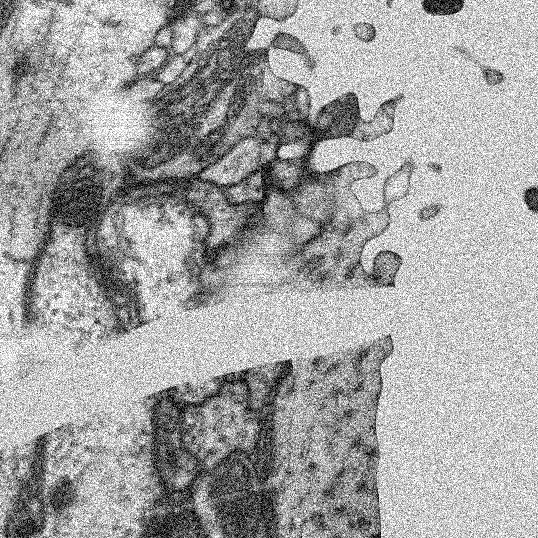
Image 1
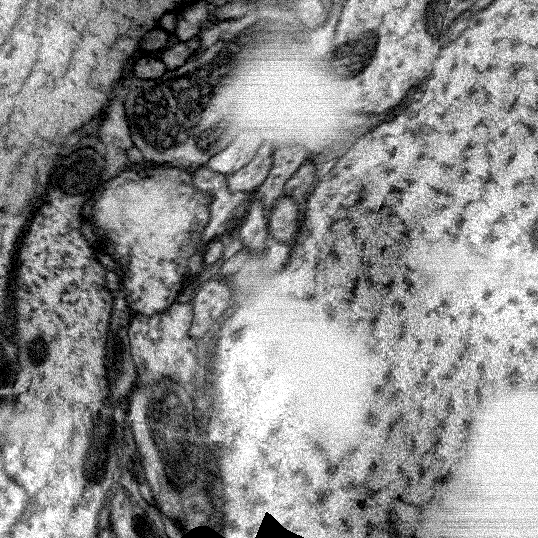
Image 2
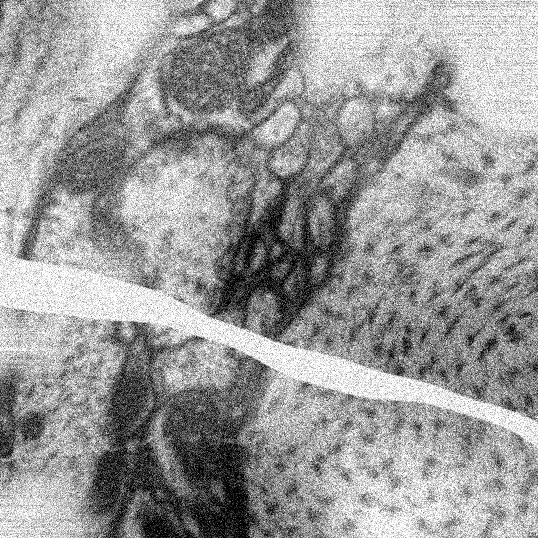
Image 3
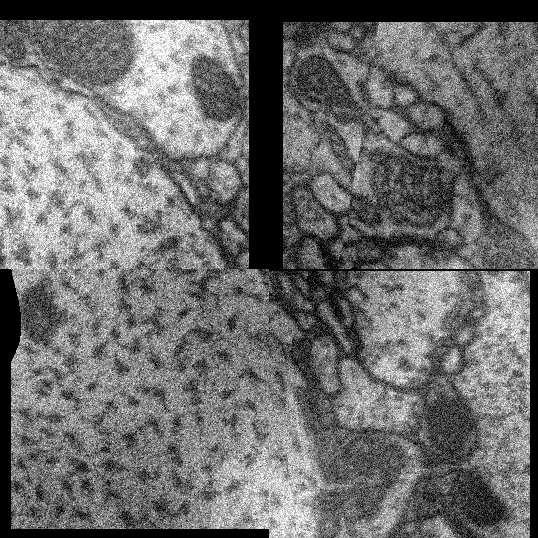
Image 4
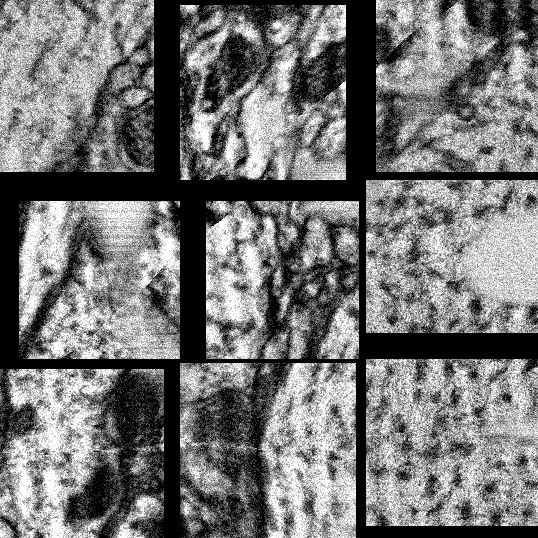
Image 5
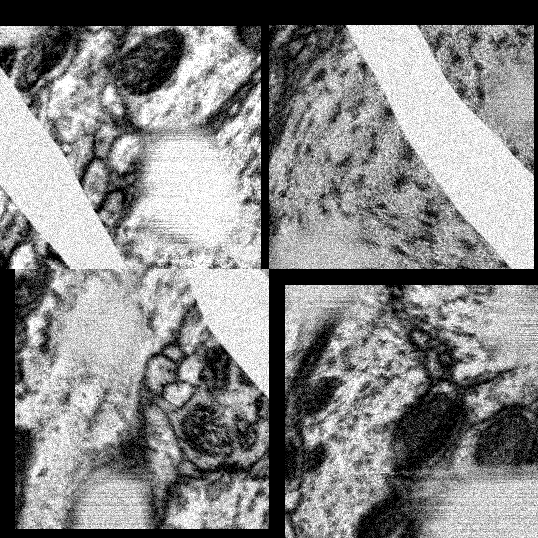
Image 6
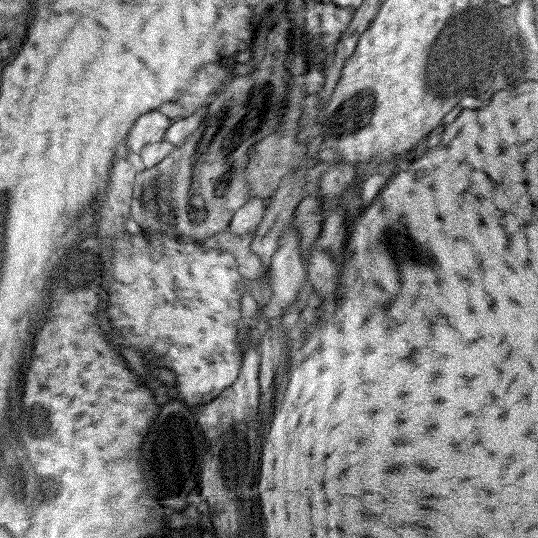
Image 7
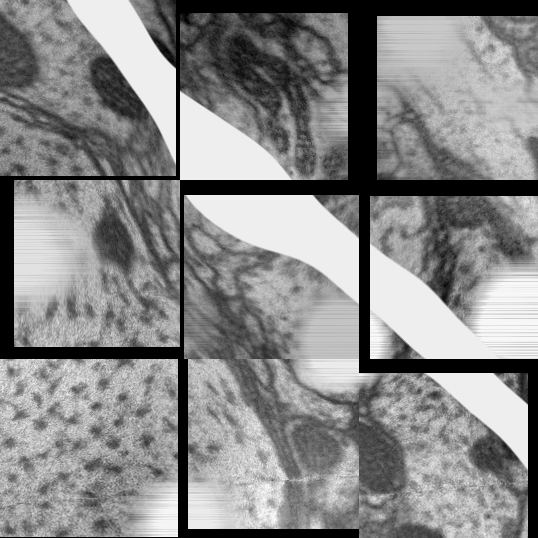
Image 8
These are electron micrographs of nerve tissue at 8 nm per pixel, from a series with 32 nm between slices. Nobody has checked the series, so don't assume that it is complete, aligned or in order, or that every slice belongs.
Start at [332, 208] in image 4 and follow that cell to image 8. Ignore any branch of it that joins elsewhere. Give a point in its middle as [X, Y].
[206, 247]

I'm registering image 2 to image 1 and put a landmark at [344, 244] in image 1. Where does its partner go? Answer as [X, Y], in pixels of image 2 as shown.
[316, 280]

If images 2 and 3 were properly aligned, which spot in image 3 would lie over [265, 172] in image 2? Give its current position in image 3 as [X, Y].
[301, 161]

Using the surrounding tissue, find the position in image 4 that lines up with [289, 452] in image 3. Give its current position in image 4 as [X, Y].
[281, 457]

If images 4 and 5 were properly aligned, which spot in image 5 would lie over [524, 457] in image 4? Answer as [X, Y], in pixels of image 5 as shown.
[54, 448]

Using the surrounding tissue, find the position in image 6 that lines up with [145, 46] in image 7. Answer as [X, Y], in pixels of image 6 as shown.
[144, 290]

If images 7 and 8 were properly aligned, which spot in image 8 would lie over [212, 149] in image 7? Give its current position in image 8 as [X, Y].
[288, 105]

